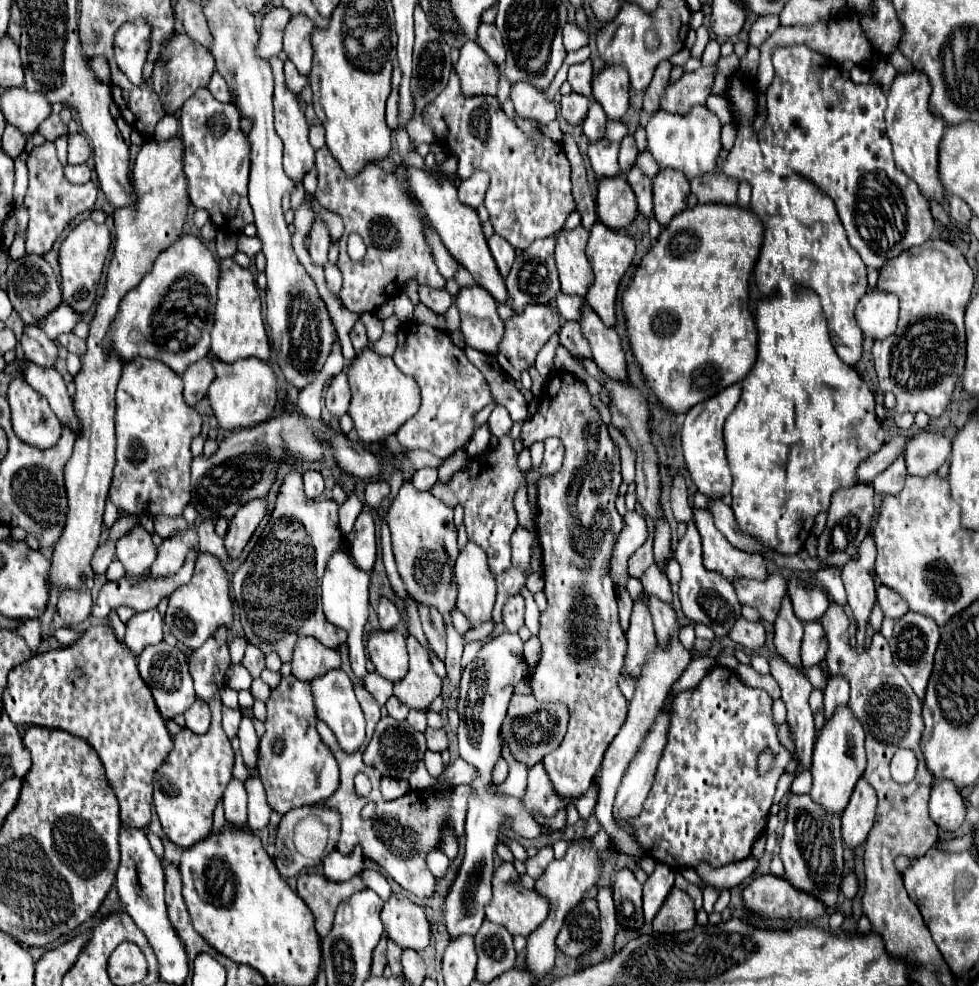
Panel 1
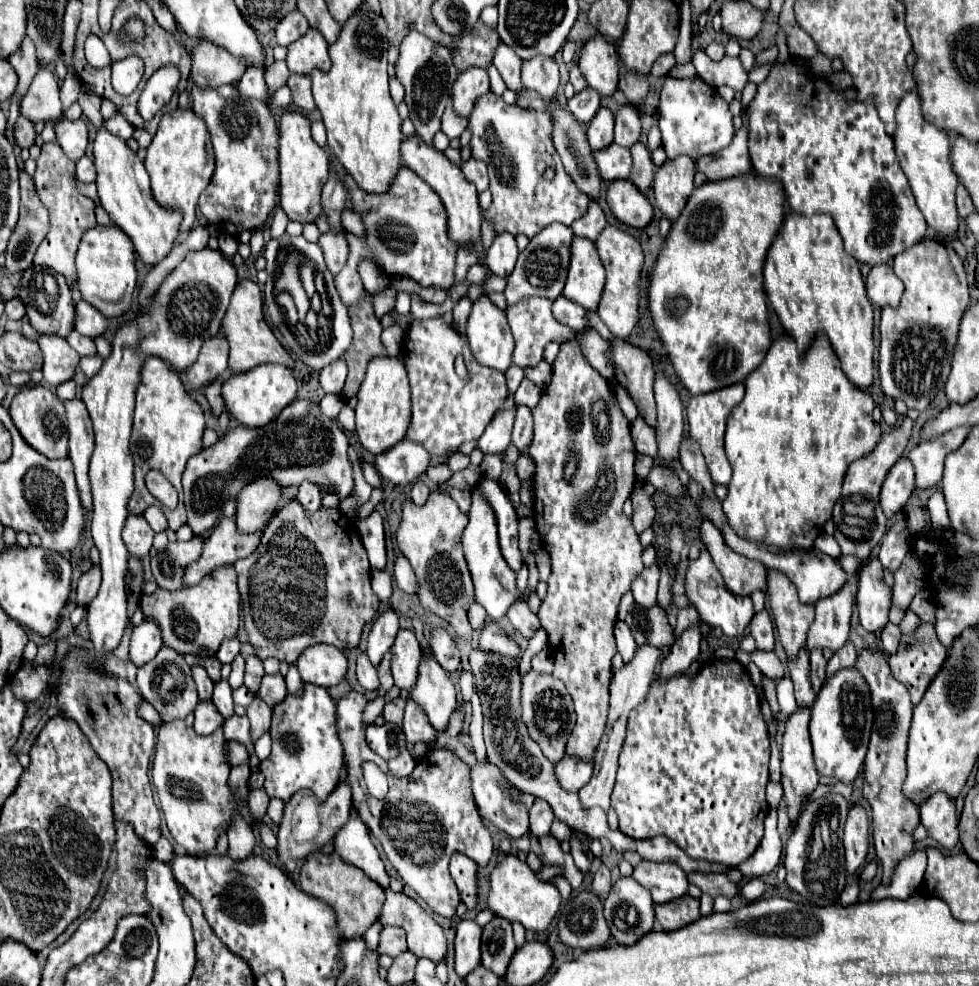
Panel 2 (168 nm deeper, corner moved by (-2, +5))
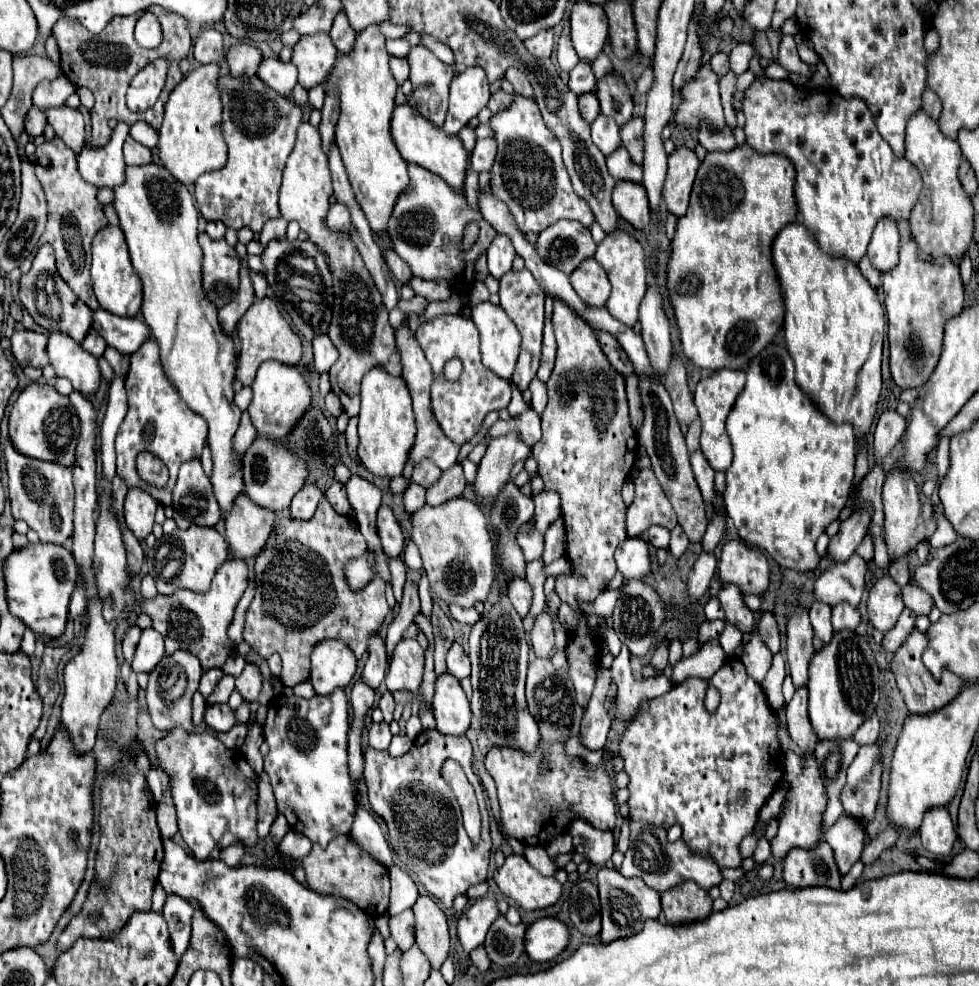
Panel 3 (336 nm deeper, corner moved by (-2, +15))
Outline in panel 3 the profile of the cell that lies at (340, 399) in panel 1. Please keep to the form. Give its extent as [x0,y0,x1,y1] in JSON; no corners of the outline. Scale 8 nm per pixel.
[313,334,337,372]

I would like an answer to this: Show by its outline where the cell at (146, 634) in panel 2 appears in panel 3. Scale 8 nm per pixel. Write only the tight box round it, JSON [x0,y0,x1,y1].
[133,628,165,674]

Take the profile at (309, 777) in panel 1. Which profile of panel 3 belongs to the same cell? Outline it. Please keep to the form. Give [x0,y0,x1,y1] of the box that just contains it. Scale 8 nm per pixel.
[263,690,359,848]

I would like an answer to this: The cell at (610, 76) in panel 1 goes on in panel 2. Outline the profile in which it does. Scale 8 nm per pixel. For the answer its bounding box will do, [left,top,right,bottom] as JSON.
[579,36,619,96]

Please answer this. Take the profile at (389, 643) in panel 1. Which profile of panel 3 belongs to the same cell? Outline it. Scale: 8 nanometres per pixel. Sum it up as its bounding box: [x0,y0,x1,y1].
[385,640,425,696]

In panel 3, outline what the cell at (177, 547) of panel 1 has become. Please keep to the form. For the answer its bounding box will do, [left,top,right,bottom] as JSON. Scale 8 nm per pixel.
[155,528,229,596]

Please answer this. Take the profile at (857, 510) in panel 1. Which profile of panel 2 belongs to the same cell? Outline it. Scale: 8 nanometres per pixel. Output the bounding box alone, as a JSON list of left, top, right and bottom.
[833,416,915,558]

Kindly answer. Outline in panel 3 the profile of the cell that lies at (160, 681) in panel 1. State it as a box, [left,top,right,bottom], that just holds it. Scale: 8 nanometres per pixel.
[147,652,201,732]

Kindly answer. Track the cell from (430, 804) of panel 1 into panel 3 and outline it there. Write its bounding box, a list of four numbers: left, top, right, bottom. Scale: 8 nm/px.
[365,730,489,908]

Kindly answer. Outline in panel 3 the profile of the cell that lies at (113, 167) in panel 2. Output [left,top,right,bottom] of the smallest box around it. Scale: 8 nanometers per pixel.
[115,164,245,512]

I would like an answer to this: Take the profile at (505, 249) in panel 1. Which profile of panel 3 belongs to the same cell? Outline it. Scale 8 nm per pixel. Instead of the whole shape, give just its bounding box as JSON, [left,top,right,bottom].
[487,234,515,278]

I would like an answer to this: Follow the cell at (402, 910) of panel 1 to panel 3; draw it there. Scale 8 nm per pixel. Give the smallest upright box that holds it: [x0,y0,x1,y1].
[415,896,449,968]

